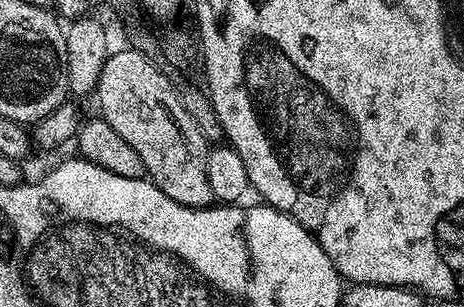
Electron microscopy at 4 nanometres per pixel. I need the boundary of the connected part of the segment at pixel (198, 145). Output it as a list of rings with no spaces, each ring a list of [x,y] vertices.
[[[128,46],[122,47],[122,52],[110,51],[107,62],[101,71],[101,77],[97,83],[95,101],[101,107],[100,119],[116,130],[119,138],[131,146],[139,154],[139,159],[145,167],[145,176],[152,180],[153,185],[167,198],[175,198],[188,208],[207,208],[214,203],[215,193],[211,190],[211,182],[207,178],[207,166],[211,163],[209,156],[210,145],[204,138],[204,134],[197,128],[191,115],[181,105],[181,97],[178,89],[160,73],[143,53]]]

